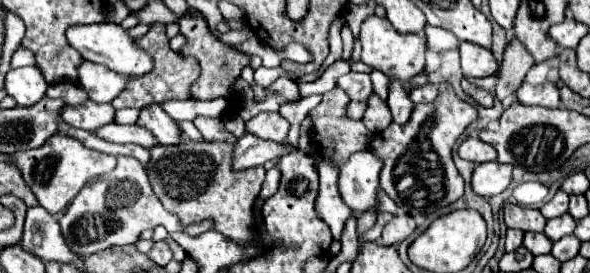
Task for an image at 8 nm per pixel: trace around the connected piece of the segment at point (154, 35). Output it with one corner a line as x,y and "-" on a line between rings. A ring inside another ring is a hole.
153,22
149,26
149,32
135,40
137,40
137,46
145,48
145,52
149,52
149,56
153,58
153,72
147,72
145,76
129,78
125,92
121,92
121,96
117,96
117,100
111,102
113,108
143,108
143,106
149,106
155,102
163,104
167,100
189,100
191,86
197,82
201,70
199,70
197,60
193,60
189,56
181,56
171,50
169,38
165,34
165,24

